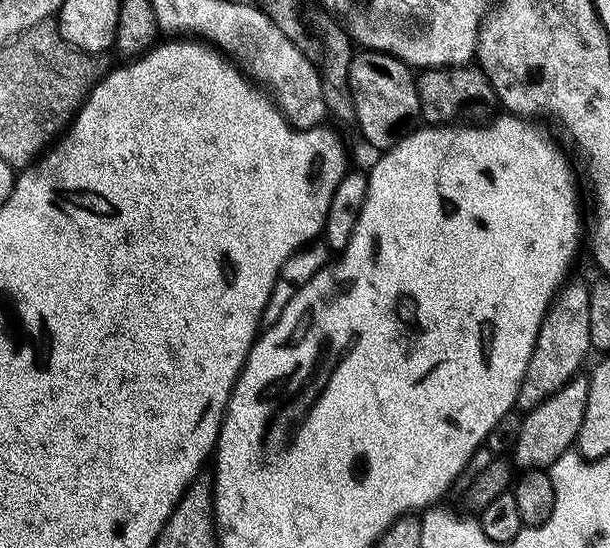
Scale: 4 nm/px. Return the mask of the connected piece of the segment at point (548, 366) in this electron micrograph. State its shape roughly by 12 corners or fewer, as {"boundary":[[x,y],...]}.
{"boundary":[[563,285],[546,309],[519,411],[571,382],[591,357],[588,289]]}

